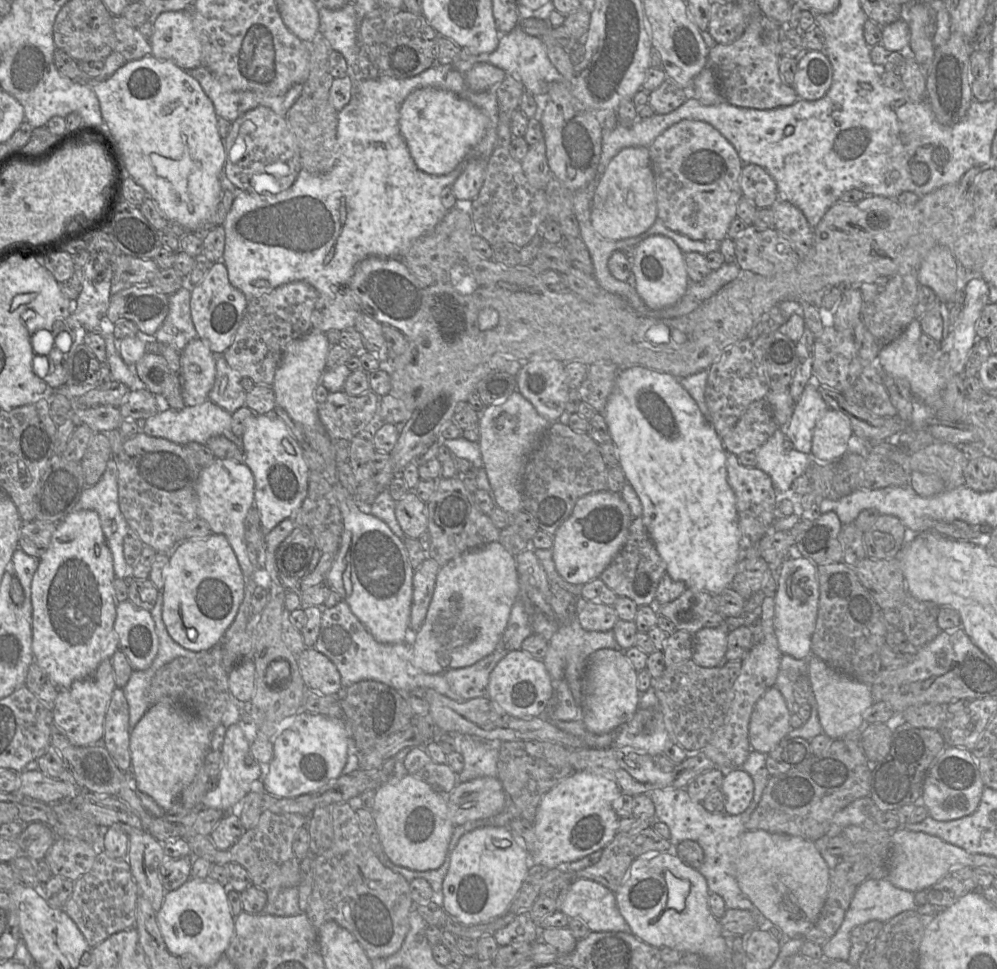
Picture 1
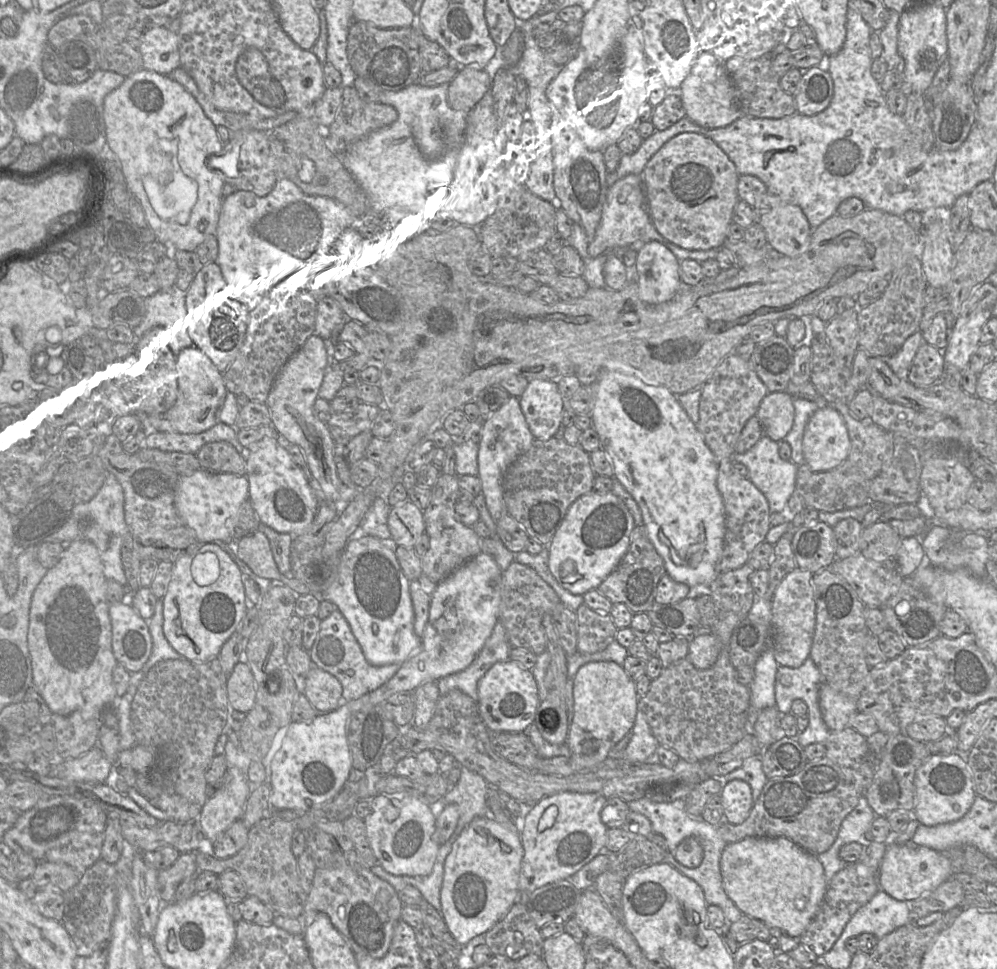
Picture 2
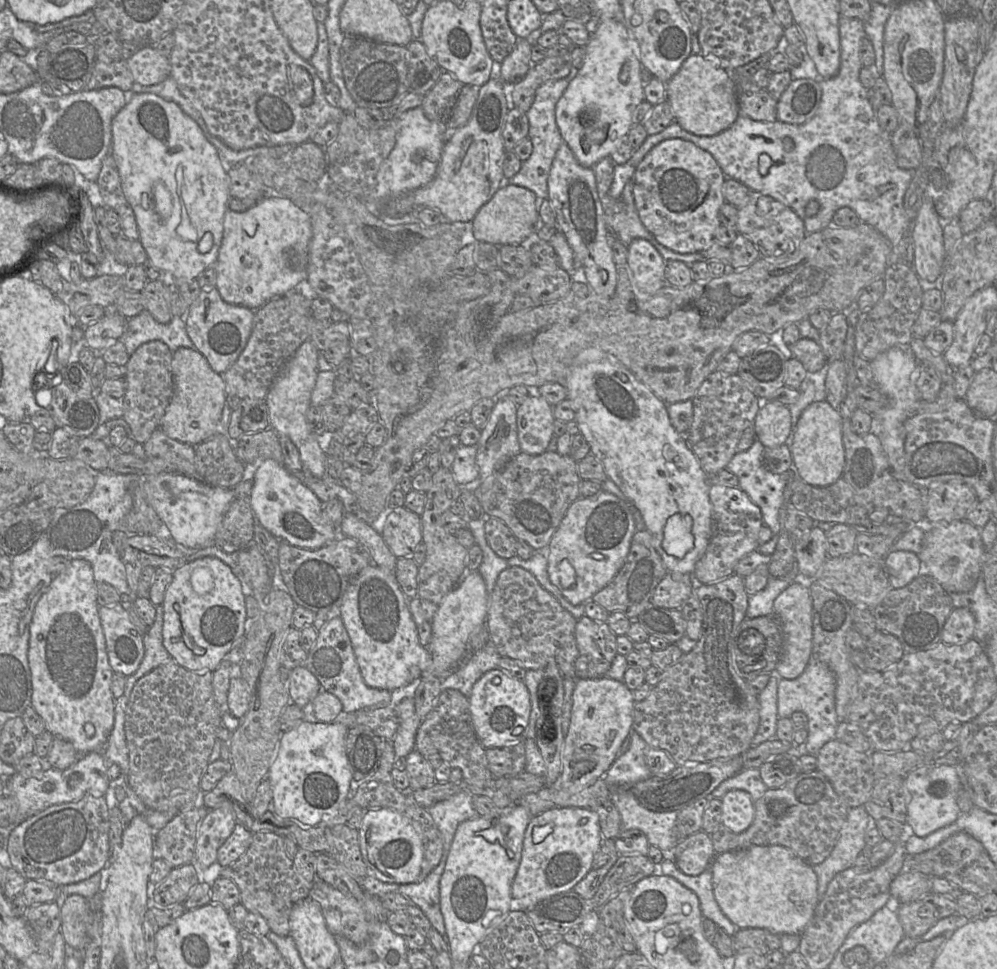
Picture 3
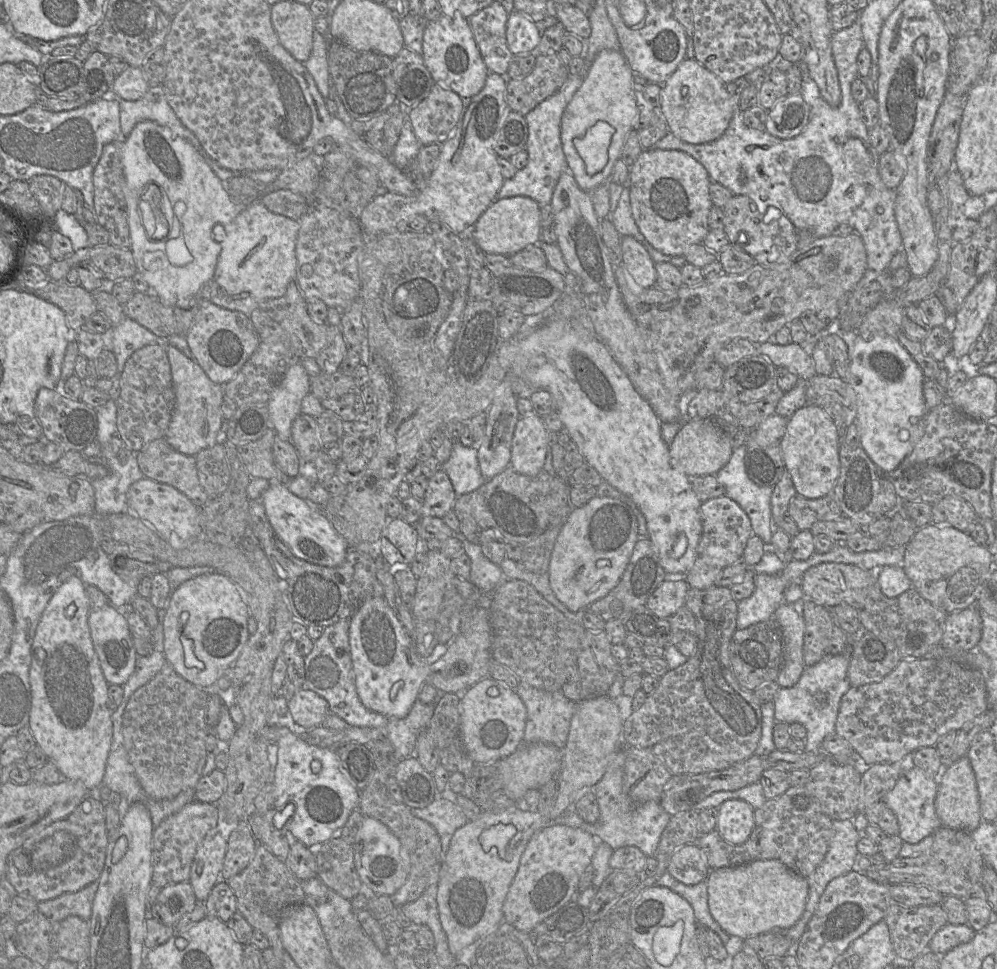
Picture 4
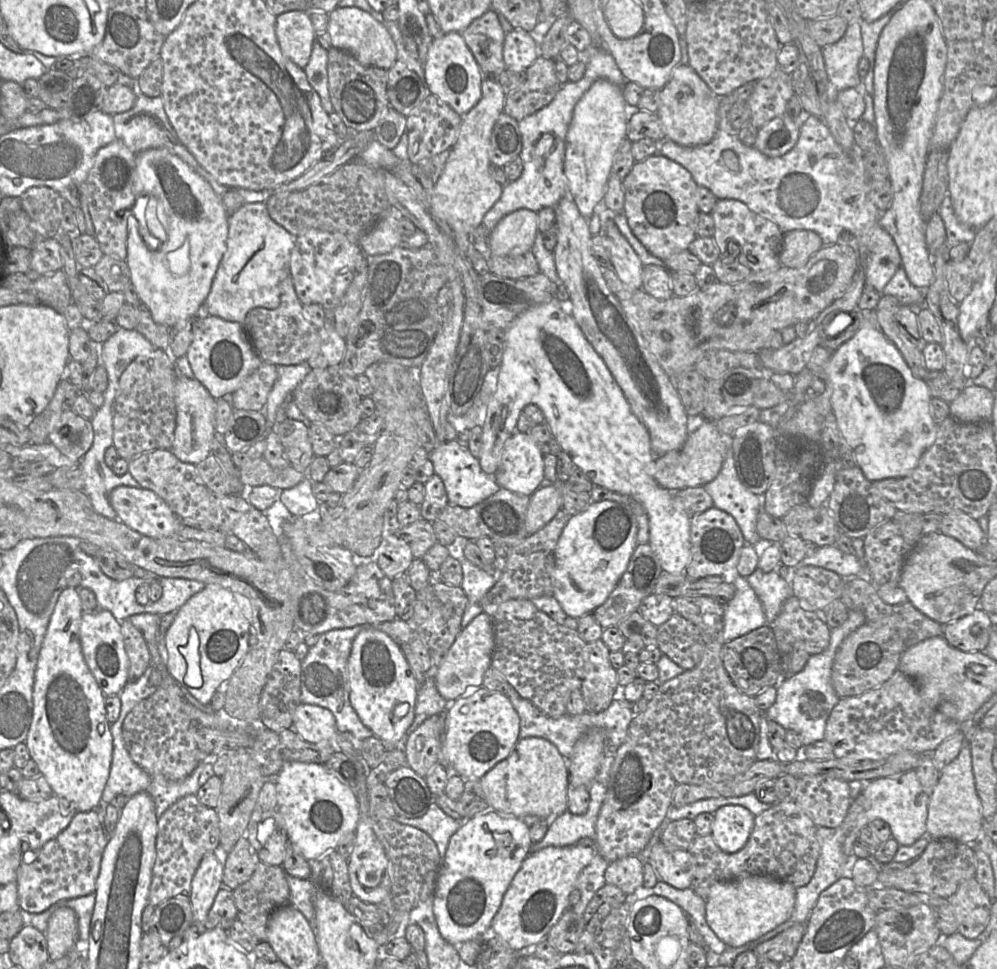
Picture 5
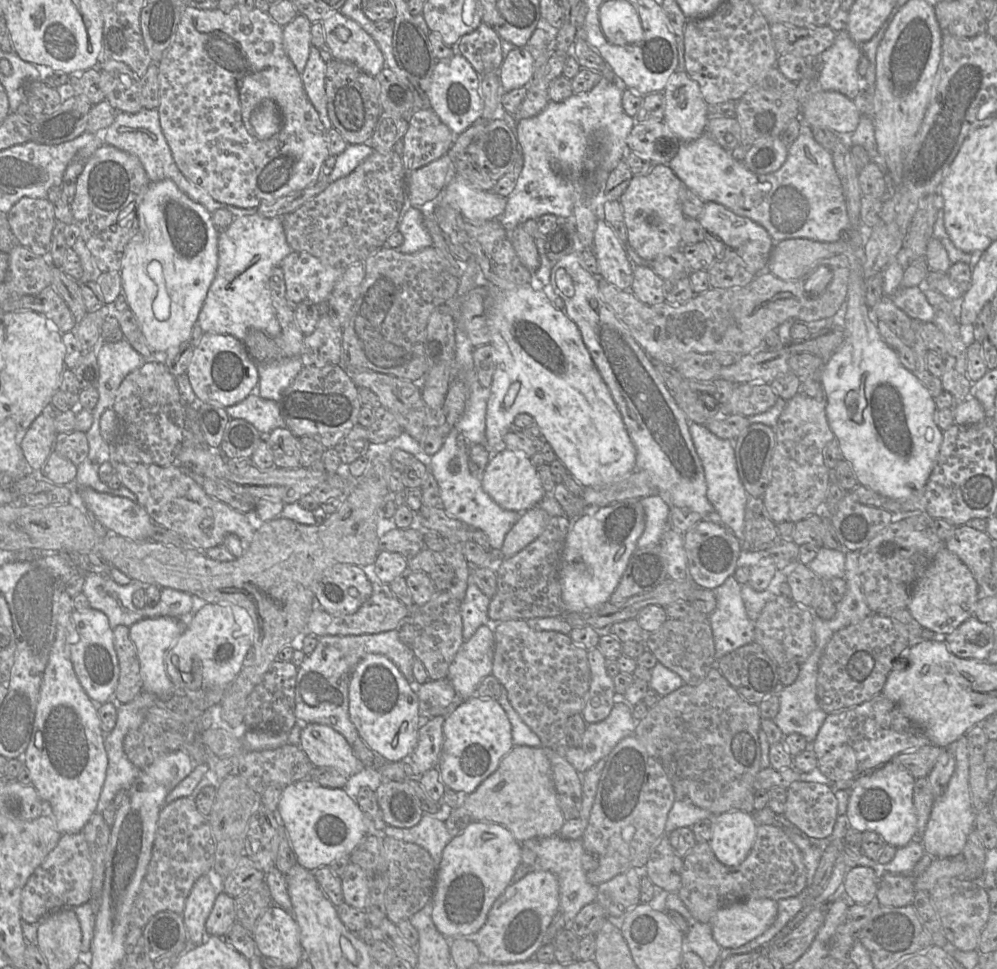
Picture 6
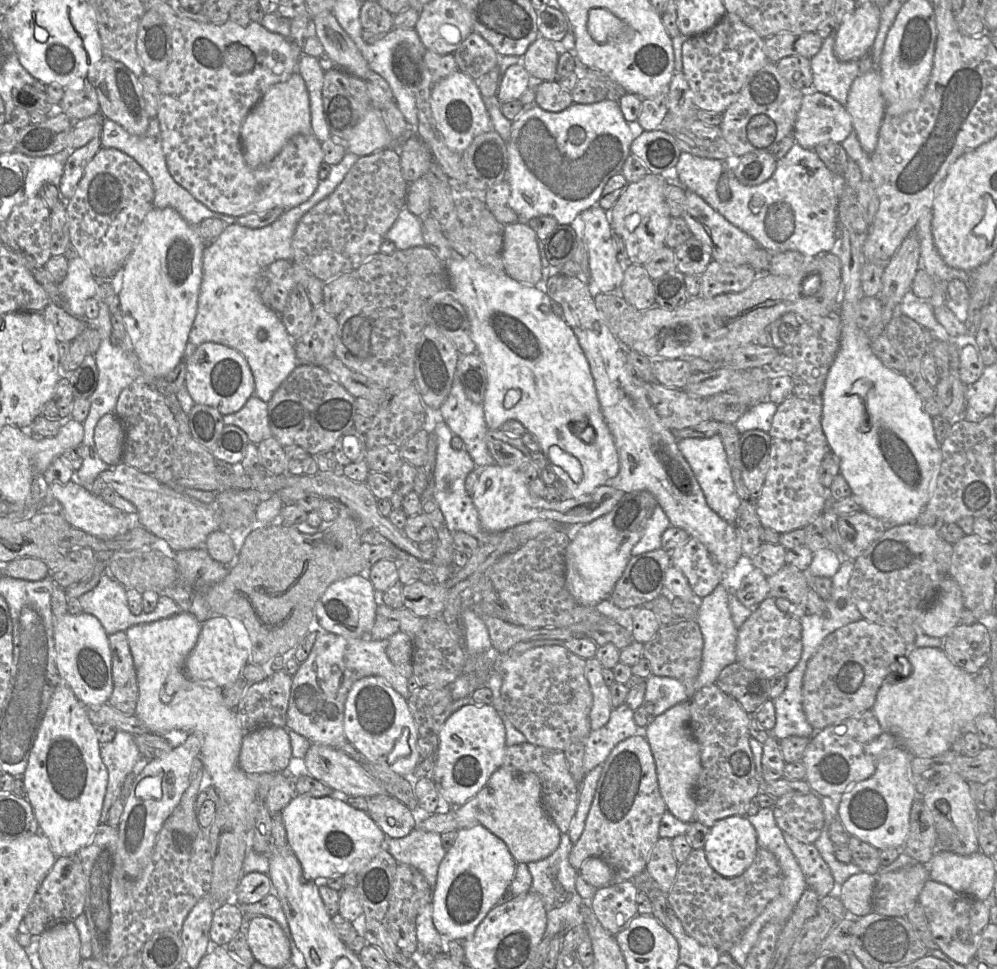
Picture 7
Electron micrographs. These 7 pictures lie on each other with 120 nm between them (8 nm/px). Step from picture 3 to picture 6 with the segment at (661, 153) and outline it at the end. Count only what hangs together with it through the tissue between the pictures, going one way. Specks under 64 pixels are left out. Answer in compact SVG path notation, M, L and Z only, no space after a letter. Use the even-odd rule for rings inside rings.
M656 164L653 165L647 173L634 175L626 191L619 199L623 209L629 245L647 262L652 262L658 257L671 254L683 247L681 230L686 217L683 214L679 201L679 191L682 186L685 185L676 176L669 165Z

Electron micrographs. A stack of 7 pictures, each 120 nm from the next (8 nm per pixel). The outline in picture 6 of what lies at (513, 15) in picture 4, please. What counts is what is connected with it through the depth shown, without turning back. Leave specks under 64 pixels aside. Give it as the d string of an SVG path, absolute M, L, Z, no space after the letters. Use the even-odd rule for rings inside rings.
M515 47L512 49L508 55L504 58L502 65L500 66L500 76L501 76L501 88L502 92L508 92L513 89L526 87L526 93L527 93L527 85L532 79L533 72L534 72L534 66L535 66L535 59L533 58L530 51L527 49L527 47Z

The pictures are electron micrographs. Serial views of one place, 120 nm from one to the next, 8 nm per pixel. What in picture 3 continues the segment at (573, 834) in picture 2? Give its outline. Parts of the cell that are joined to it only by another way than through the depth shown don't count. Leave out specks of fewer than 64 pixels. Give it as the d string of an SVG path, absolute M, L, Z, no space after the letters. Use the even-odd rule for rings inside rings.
M555 807L533 816L524 834L522 858L512 883L510 911L527 912L546 898L572 890L592 869L602 841L599 816L592 809Z

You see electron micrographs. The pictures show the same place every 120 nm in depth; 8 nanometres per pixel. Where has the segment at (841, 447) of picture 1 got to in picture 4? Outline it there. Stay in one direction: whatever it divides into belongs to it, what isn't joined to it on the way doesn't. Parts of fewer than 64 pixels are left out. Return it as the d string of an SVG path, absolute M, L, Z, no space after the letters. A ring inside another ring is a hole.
M806 404L797 410L788 419L780 447L797 494L817 499L832 491L840 473L838 431L821 406Z

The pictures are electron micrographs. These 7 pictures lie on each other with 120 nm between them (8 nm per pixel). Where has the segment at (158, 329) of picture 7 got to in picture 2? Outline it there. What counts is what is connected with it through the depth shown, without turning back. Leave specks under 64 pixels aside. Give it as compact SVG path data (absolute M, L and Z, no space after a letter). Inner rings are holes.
M141 69L104 100L104 122L108 149L119 161L132 194L141 203L156 238L172 250L195 252L208 237L217 237L226 173L212 168L224 148L216 126L196 99L168 75Z

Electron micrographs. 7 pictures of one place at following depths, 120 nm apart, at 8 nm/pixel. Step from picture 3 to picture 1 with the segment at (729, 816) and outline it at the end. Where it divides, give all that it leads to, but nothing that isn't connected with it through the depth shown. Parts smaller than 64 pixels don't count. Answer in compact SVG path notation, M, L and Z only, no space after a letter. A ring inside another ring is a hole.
M736 768L724 776L720 790L724 796L724 811L729 815L738 815L749 807L754 783L747 772Z

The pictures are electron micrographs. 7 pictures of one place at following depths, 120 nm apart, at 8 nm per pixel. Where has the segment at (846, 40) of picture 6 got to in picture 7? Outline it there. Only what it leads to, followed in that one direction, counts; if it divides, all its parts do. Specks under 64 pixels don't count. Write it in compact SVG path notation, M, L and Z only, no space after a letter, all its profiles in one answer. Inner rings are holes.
M832 33L823 40L819 52L811 59L812 90L827 94L846 106L851 85L860 75L859 61L839 61L834 46L835 33Z

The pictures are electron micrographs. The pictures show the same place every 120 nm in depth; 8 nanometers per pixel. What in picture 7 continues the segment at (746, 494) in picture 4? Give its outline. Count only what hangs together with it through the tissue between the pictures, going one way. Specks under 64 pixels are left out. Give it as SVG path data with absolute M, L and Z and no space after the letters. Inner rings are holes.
M719 435L708 438L686 438L678 443L679 450L688 461L708 506L726 522L734 524L740 500L735 491L730 466Z

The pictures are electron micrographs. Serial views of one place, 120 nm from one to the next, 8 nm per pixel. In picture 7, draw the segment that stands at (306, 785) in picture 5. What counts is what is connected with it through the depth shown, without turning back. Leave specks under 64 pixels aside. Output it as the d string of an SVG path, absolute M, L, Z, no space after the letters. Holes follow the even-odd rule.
M295 795L282 809L281 817L286 830L288 846L300 862L304 877L312 881L332 875L344 875L356 867L365 866L382 849L385 839L385 833L366 811L353 808L347 802L331 796Z

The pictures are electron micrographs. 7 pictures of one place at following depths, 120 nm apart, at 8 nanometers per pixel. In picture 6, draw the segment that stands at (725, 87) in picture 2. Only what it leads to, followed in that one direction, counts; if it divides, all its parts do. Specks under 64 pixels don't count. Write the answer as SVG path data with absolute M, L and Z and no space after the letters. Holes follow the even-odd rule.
M676 71L663 91L665 98L664 122L682 142L701 137L706 128L708 104L699 85L685 71Z

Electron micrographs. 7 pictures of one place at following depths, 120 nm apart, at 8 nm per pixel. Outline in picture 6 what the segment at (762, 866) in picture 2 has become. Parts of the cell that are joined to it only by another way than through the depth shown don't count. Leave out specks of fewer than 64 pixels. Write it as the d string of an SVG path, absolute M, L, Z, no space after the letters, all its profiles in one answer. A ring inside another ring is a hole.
M769 898L747 899L719 909L710 925L722 948L740 947L761 935L775 920L777 901Z

